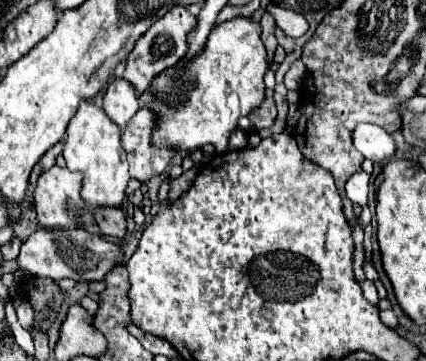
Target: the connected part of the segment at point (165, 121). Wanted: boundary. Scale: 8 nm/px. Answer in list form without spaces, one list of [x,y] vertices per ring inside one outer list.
[[[236,16],[216,24],[206,42],[206,50],[202,50],[198,58],[184,64],[184,68],[166,68],[154,78],[150,90],[146,90],[146,106],[154,108],[160,116],[154,144],[176,150],[196,150],[204,144],[212,144],[218,154],[226,152],[230,132],[238,126],[238,118],[260,106],[264,98],[266,58],[258,22],[252,22],[252,18],[246,16]]]

